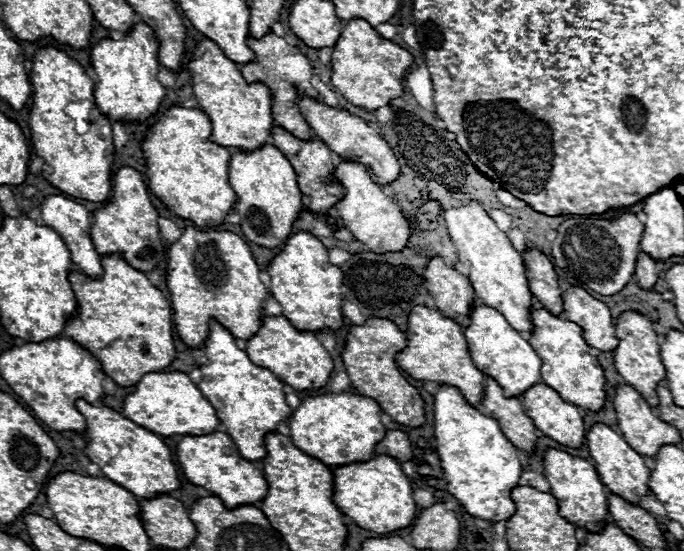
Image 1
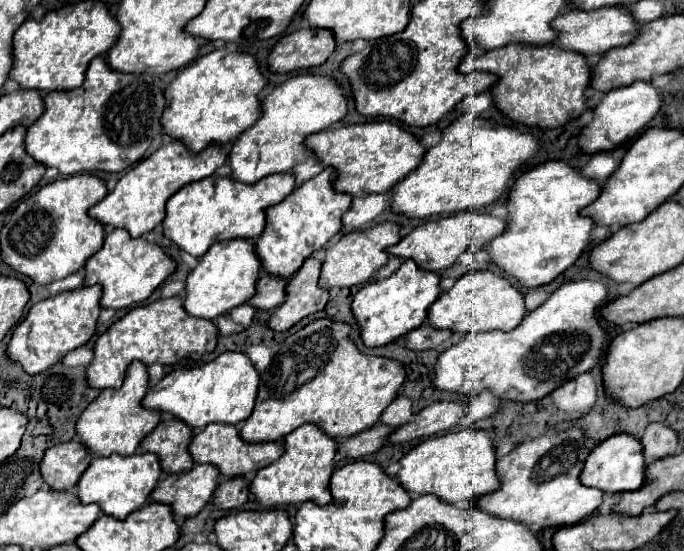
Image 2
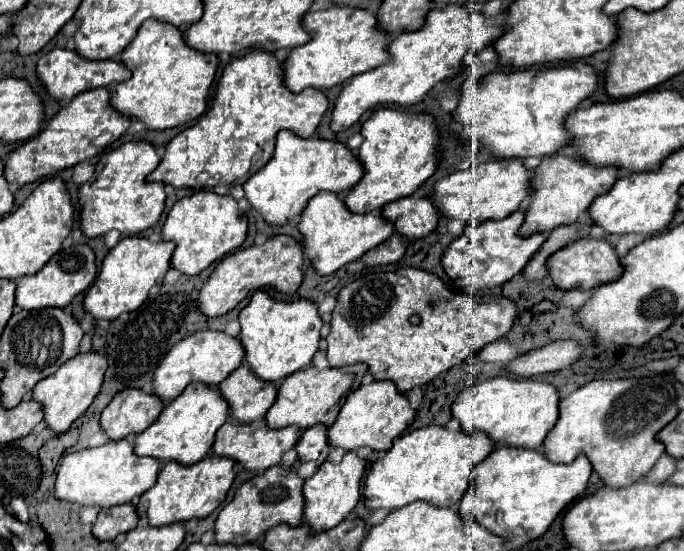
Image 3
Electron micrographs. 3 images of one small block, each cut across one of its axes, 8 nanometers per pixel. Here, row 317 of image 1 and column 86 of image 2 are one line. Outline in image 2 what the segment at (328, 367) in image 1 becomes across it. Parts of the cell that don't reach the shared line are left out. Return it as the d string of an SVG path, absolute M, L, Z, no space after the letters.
M116 228L106 236L104 246L86 262L86 282L102 284L104 308L126 308L146 300L170 274L176 270L176 260L168 256L158 244L148 244L144 238L132 238L126 230Z

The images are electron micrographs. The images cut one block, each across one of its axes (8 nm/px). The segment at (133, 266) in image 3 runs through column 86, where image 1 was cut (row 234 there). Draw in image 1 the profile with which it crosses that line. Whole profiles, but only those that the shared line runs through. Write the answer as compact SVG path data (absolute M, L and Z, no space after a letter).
M296 230L288 236L282 250L268 264L270 294L280 302L282 314L298 328L318 332L322 328L338 330L342 326L342 280L338 266L330 264L326 246L310 232Z

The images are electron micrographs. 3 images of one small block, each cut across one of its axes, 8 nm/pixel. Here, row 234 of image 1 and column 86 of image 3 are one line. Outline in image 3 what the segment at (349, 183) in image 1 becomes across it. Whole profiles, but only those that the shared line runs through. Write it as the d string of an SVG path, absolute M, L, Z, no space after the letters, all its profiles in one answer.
M86 352L86 354L78 354L74 358L70 358L68 362L64 362L56 374L40 380L34 388L32 388L32 400L42 402L44 408L44 422L46 426L56 432L62 434L66 432L72 422L82 416L88 406L92 404L92 400L96 398L96 394L100 392L102 386L102 378L106 372L108 364L106 364L106 356L96 354L96 352Z

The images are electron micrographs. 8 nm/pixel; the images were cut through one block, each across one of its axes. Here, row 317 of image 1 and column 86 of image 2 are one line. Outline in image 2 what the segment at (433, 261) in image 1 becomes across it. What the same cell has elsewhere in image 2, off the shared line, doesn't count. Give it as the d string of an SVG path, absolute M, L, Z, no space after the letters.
M78 440L62 442L46 450L40 472L50 488L72 490L92 460L94 454L88 452L84 444L78 444Z

